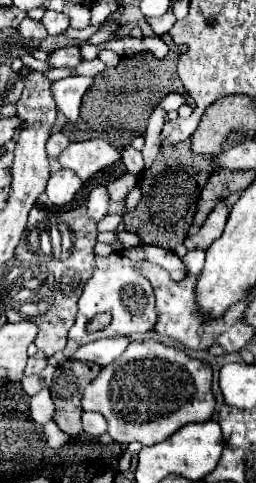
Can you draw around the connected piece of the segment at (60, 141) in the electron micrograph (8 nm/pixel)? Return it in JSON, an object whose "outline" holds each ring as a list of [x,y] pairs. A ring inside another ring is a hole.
{"outline":[[[52,133],[50,135],[50,139],[46,141],[46,151],[48,153],[56,153],[56,157],[64,151],[64,147],[68,147],[68,143],[70,143],[70,139],[64,135],[64,133]]]}

